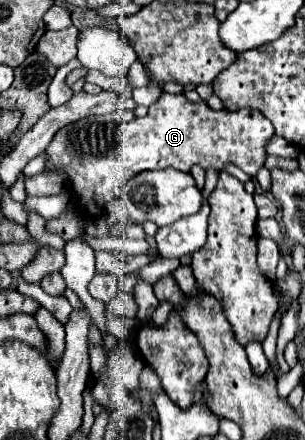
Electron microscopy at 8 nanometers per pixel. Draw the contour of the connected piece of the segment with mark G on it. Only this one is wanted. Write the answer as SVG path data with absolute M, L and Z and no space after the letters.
M163 91L145 117L129 123L117 123L113 115L81 119L63 127L45 153L49 157L47 169L67 171L83 213L99 217L105 203L121 195L109 191L117 191L119 185L123 189L127 179L141 171L175 167L187 173L195 163L203 169L215 167L223 171L225 163L235 163L255 177L267 159L267 143L273 135L271 121L257 109L215 111L205 101L193 103L183 93L173 95Z

